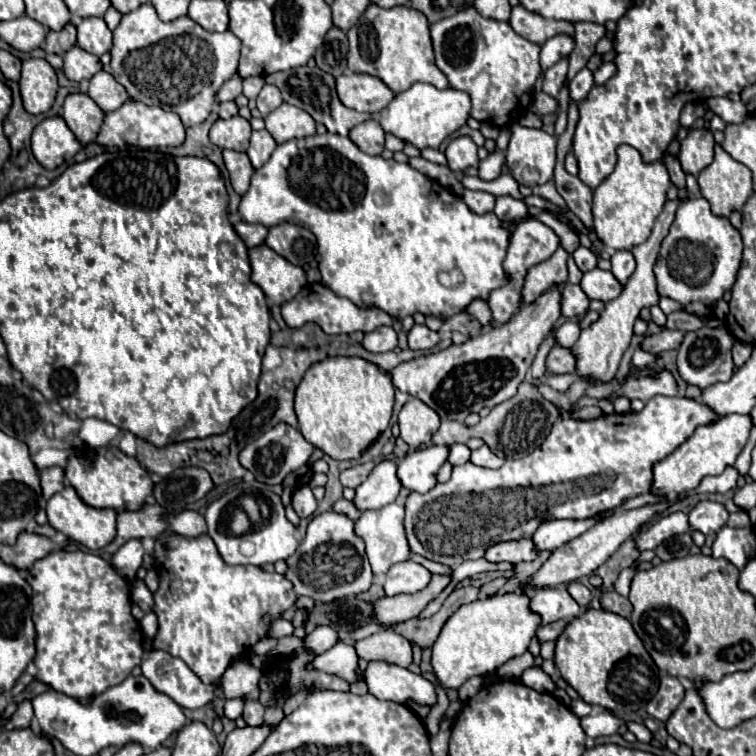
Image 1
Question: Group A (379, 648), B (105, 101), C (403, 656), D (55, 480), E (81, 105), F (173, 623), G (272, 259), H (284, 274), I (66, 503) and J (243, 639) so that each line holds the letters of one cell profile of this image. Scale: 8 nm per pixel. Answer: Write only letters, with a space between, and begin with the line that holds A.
A C
B
D
E
F J
G H
I

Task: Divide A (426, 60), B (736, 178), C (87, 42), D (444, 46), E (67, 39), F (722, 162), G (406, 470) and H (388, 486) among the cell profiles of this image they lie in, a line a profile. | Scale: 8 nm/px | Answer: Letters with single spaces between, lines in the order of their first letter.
A
B F
C
D
E
G
H

